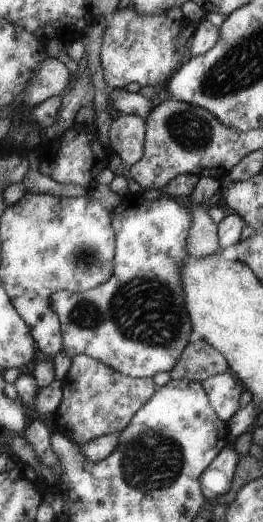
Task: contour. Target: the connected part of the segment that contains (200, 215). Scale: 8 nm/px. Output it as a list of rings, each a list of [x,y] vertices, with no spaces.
[[[198,205],[188,206],[193,216],[191,232],[187,239],[187,254],[194,258],[201,259],[205,256],[214,254],[221,249],[219,245],[219,234],[217,233],[217,224],[209,217],[208,211]]]

